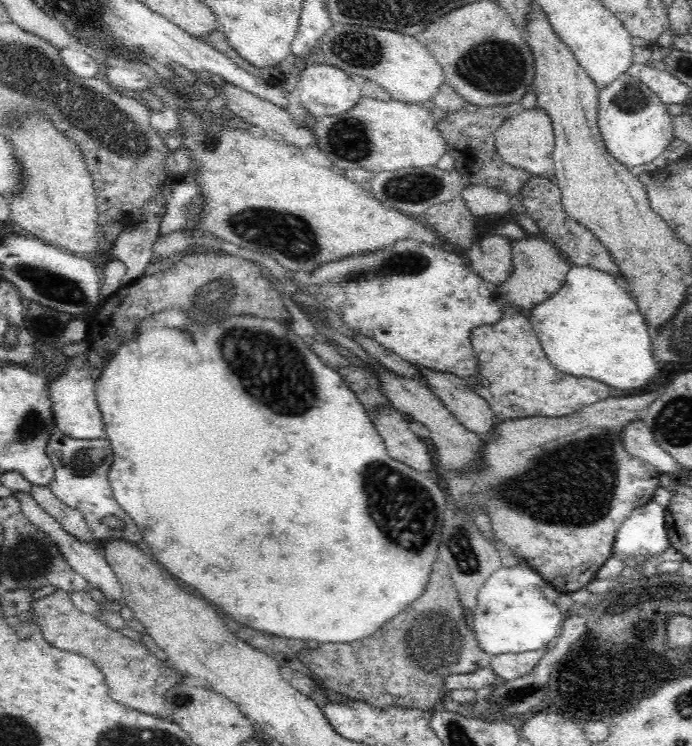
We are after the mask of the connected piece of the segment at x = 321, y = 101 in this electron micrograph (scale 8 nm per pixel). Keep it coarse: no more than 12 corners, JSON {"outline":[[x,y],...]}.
{"outline":[[306,65],[301,104],[315,117],[352,111],[364,90],[341,68]]}

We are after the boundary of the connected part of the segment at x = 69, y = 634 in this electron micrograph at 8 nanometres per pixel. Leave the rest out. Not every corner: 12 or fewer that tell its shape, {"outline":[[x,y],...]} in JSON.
{"outline":[[57,590],[32,604],[43,638],[88,657],[110,697],[171,719],[184,678]]}

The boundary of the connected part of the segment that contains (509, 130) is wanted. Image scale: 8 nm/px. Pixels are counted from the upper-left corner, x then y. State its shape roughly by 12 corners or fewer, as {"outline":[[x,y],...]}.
{"outline":[[542,108],[494,132],[498,155],[544,176],[555,169],[555,134]]}

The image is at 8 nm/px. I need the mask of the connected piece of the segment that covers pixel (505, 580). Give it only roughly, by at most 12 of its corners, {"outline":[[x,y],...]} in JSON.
{"outline":[[519,565],[486,580],[471,617],[486,654],[554,644],[562,612]]}

